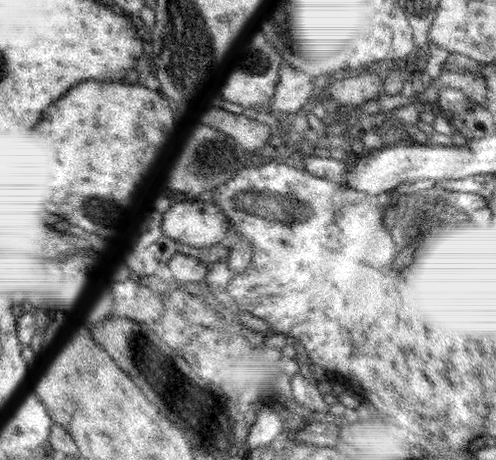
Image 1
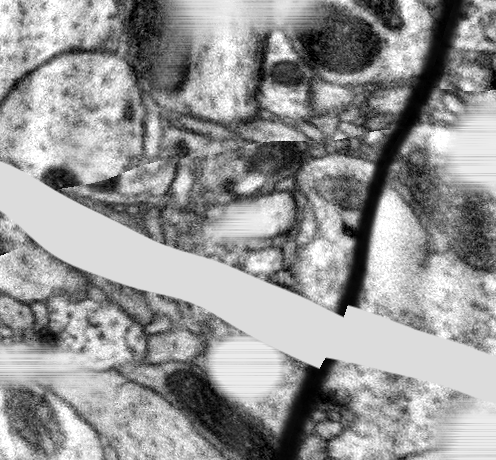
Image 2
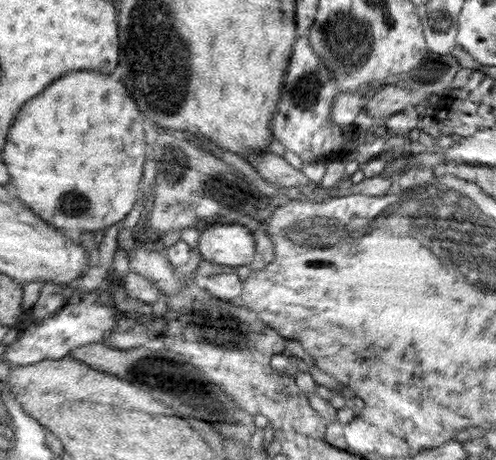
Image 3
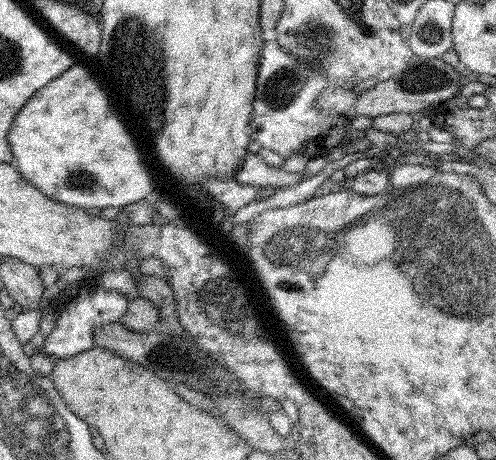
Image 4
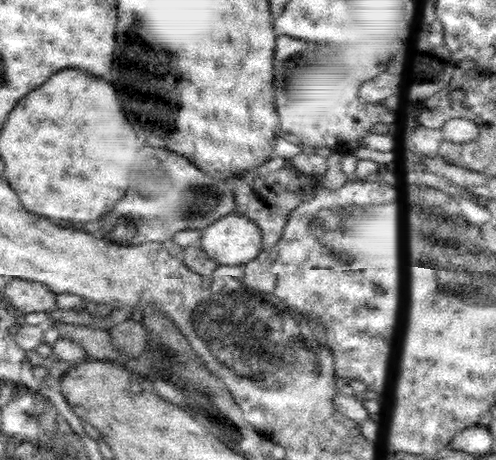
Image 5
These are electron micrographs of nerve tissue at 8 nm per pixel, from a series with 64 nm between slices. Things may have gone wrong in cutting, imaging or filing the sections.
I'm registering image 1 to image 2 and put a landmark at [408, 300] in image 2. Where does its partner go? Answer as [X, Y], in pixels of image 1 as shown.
[390, 325]

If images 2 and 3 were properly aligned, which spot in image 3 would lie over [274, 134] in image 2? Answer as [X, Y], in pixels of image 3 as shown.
[273, 168]

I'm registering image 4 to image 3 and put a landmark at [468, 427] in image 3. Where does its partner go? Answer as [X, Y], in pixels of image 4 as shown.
[474, 431]

